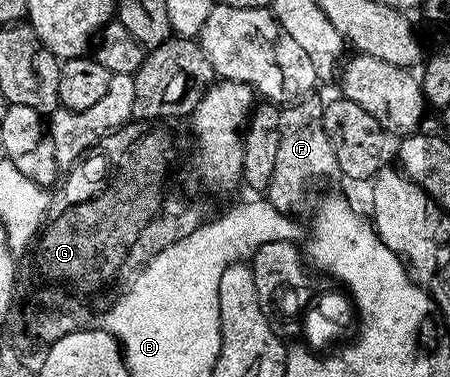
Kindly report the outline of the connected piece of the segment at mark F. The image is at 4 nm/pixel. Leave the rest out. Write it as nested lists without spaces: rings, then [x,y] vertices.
[[[306,97],[292,105],[280,108],[279,150],[275,156],[275,170],[271,172],[271,185],[267,198],[275,209],[286,213],[297,213],[309,199],[309,190],[320,179],[329,179],[338,174],[335,149],[331,149],[331,137],[323,129],[325,103]]]

